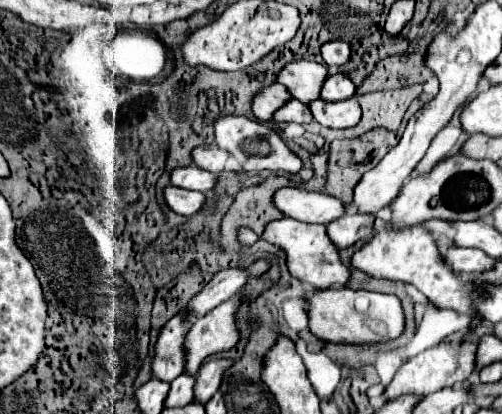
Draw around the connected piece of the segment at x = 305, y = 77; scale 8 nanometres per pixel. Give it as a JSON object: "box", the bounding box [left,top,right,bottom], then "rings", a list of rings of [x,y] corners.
{"box":[277,59,329,105],"rings":[[[301,59],[301,61],[291,61],[289,65],[285,65],[277,81],[283,83],[295,99],[309,105],[311,101],[319,99],[319,91],[327,77],[329,77],[327,65]]]}

